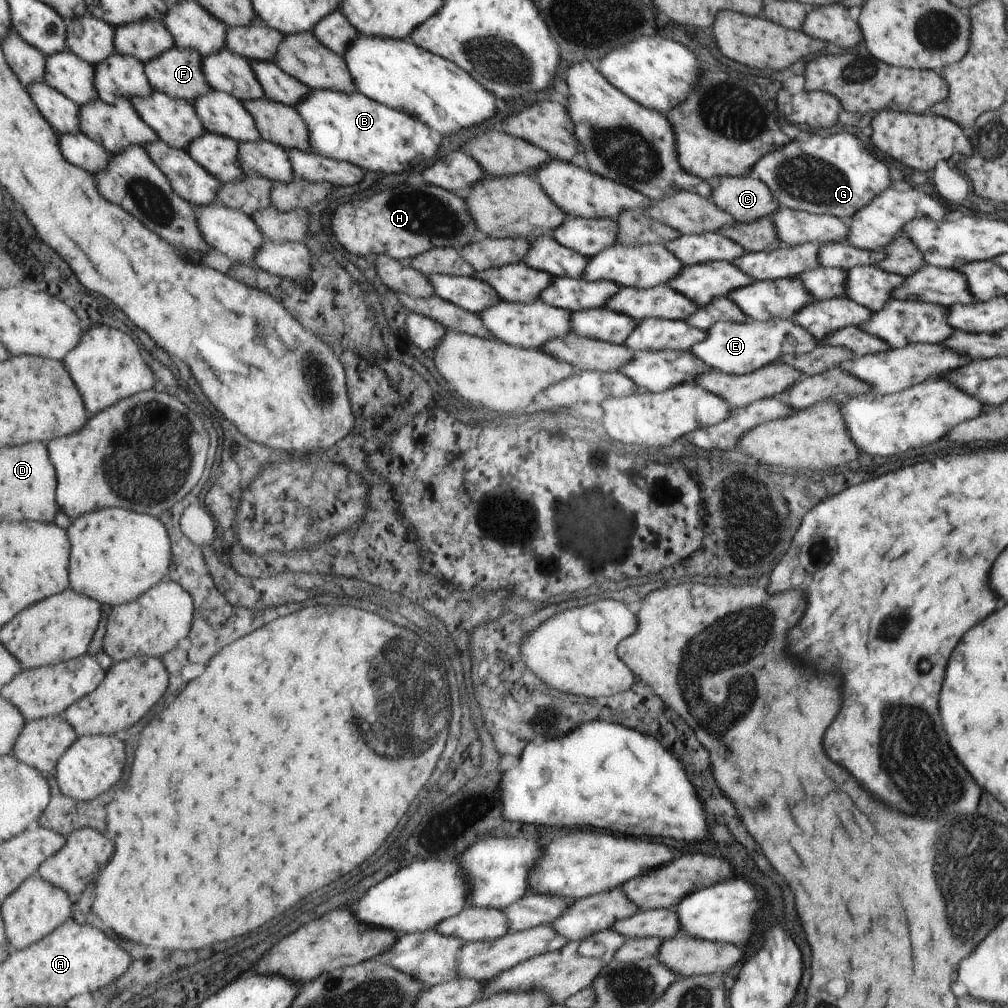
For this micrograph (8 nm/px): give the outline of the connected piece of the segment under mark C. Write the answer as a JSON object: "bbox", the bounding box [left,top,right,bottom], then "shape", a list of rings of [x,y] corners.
{"bbox":[711,176,781,223],"shape":[[[750,176],[720,177],[720,184],[712,189],[711,199],[716,206],[728,211],[738,223],[771,217],[781,206],[764,182]]]}

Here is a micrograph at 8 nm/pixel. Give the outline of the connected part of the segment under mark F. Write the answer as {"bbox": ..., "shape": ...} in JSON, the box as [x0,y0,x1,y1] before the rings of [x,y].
{"bbox":[145,46,214,102],"shape":[[[177,46],[145,66],[153,88],[172,95],[172,98],[195,102],[214,90],[204,72],[204,58],[198,50],[182,50]]]}

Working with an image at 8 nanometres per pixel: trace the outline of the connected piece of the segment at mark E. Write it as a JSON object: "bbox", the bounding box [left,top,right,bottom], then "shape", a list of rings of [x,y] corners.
{"bbox":[692,318,818,375],"shape":[[[781,318],[765,321],[751,319],[741,323],[720,321],[706,332],[706,340],[692,346],[692,354],[714,370],[735,375],[750,374],[762,366],[778,363],[785,354],[808,354],[818,346],[818,340],[805,328],[792,320]]]}

